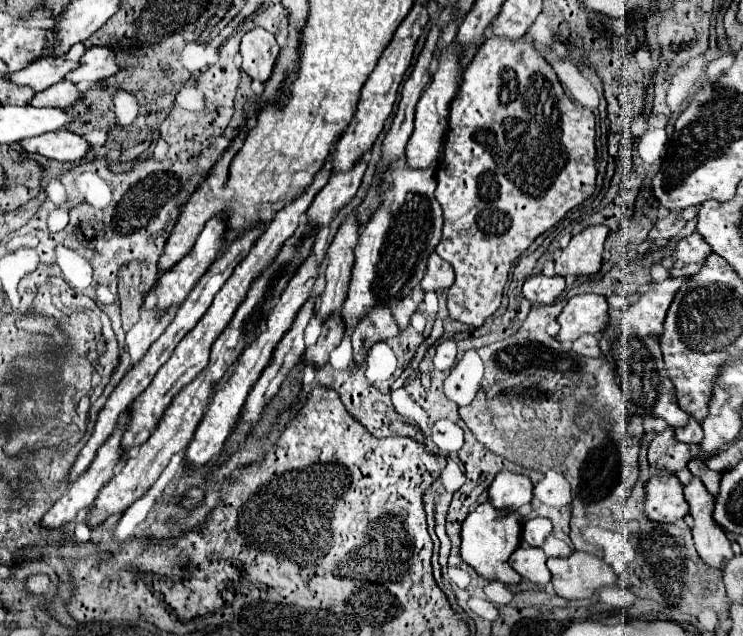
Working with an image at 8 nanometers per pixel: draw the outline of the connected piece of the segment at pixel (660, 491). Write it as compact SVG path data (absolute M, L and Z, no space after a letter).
M658 471L648 479L644 509L652 521L660 523L674 523L688 513L688 503L676 473Z

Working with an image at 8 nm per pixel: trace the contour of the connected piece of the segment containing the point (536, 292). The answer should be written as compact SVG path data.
M542 273L538 275L532 275L526 279L524 287L522 287L522 293L528 301L532 303L540 303L540 305L548 305L552 303L562 291L566 289L566 283L564 283L564 277L560 275L552 275L552 277L546 277Z

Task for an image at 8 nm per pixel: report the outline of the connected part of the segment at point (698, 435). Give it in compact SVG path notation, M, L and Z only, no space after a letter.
M690 415L690 423L686 427L678 427L676 429L676 439L684 441L684 443L700 443L700 439L702 439L702 425L698 423L698 419L694 419Z

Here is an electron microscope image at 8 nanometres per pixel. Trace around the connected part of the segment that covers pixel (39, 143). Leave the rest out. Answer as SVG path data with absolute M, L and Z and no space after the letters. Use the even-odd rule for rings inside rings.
M54 131L20 141L28 153L40 153L56 161L80 161L88 151L90 143L72 131Z

